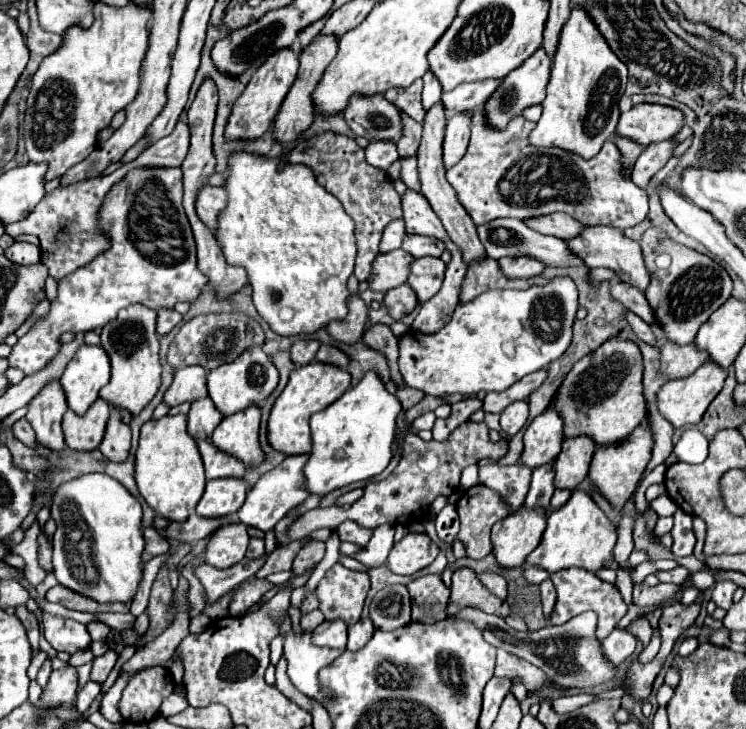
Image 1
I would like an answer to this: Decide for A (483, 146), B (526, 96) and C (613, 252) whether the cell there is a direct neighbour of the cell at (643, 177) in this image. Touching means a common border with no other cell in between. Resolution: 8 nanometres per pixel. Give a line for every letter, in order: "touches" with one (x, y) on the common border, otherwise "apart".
A: touches (635, 184)
B: apart
C: apart

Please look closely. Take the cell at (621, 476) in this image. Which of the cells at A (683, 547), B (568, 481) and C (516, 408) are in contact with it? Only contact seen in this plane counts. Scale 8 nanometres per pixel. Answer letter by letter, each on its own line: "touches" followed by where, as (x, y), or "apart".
A: apart
B: touches (591, 460)
C: apart

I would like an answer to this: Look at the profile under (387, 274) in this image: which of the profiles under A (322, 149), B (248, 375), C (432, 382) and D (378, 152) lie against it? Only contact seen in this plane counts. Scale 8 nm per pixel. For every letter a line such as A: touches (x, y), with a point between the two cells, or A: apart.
A: touches (371, 266)
B: apart
C: apart
D: apart

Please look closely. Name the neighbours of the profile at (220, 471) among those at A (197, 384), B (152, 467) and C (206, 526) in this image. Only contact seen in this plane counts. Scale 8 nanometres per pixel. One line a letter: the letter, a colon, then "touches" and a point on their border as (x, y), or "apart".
A: apart
B: touches (201, 459)
C: apart

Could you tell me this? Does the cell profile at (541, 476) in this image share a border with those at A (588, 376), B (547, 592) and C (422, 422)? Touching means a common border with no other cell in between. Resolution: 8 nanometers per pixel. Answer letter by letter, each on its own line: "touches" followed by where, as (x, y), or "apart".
A: apart
B: apart
C: apart

